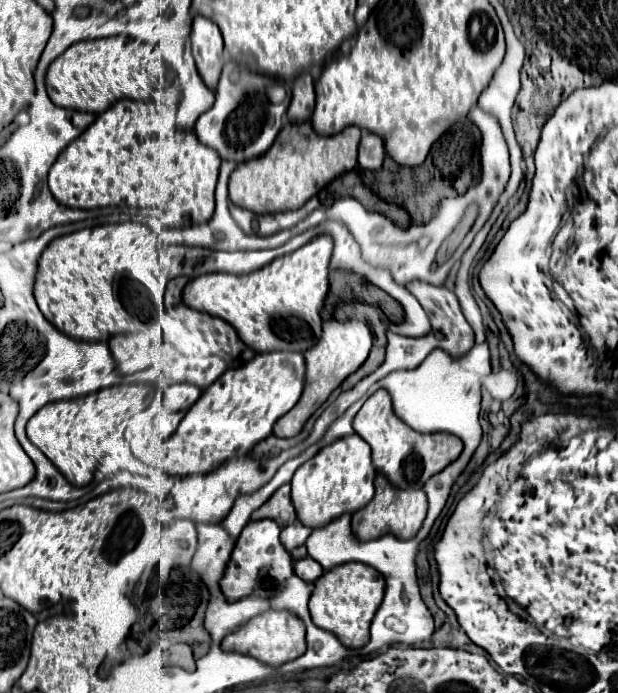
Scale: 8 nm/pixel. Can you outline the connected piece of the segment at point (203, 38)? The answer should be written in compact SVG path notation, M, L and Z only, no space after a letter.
M195 16L191 30L191 46L203 82L211 90L215 90L223 68L223 40L219 28L211 20L205 20L205 16Z

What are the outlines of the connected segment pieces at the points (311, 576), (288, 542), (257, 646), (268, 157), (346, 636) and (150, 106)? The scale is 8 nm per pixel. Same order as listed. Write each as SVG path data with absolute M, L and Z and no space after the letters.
M301 558L295 562L295 574L301 578L301 580L307 580L307 582L315 582L321 574L323 574L323 568L319 562L315 562L313 558Z
M295 520L295 524L285 526L285 528L281 530L281 542L283 542L283 546L285 546L287 550L293 550L293 548L297 548L297 546L303 546L305 540L309 538L309 534L311 534L311 528L307 528L307 526L303 526L299 520Z
M269 610L269 612L259 614L257 618L249 620L247 624L243 624L239 630L231 632L229 636L225 636L225 640L221 642L221 650L247 654L247 656L251 656L251 658L255 658L255 660L259 660L267 666L277 668L277 666L283 666L285 662L291 662L291 660L299 658L307 650L305 626L291 612Z
M285 124L263 156L235 168L229 178L229 200L257 214L297 210L331 180L357 166L359 138L357 126L349 126L337 136L317 136L309 124Z
M347 562L333 570L327 570L321 580L315 582L315 590L309 600L309 612L313 624L321 630L333 632L347 648L361 648L369 642L369 624L383 600L383 576L361 562Z
M171 92L167 100L117 100L111 108L97 116L97 120L77 138L73 140L57 158L57 162L49 170L49 188L53 196L69 208L101 208L115 206L127 202L127 206L141 206L131 210L131 218L137 222L147 222L147 218L157 218L167 228L193 226L203 224L213 216L215 208L215 182L219 174L219 156L213 148L201 144L193 132L179 130L175 126L175 110L177 110L179 92Z

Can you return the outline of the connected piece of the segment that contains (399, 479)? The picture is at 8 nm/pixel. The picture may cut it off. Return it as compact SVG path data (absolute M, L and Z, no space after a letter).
M377 390L367 398L353 420L353 428L371 446L371 460L377 472L381 472L399 490L407 490L411 486L421 488L433 474L457 460L463 450L463 442L453 434L419 434L405 426L395 416L387 390Z

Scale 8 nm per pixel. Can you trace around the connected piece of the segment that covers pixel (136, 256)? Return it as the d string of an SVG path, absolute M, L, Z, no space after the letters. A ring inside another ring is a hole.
M107 224L89 230L79 230L61 238L55 238L39 258L39 270L35 278L35 300L43 316L63 334L77 340L107 342L115 334L133 332L127 310L121 304L119 288L113 288L117 276L137 280L145 290L153 284L165 292L165 276L159 274L159 260L149 260L147 252L157 252L157 246L137 246L129 232L145 232L143 224ZM155 280L155 282L151 282ZM159 280L159 282L157 282Z

